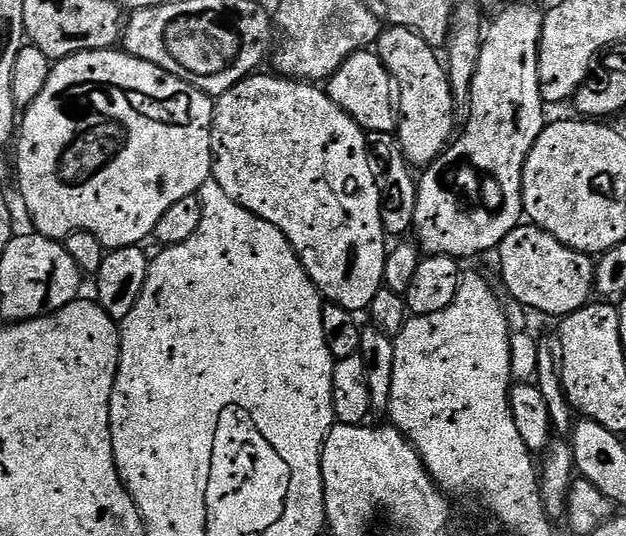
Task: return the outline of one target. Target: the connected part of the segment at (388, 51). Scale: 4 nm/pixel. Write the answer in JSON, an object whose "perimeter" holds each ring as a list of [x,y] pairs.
{"perimeter":[[[391,26],[383,29],[378,35],[376,53],[381,58],[386,70],[390,73],[391,79],[396,83],[396,139],[402,147],[400,153],[411,167],[429,167],[430,163],[440,157],[449,147],[454,134],[454,109],[456,103],[454,94],[450,91],[450,81],[446,75],[446,67],[443,59],[436,55],[435,47],[430,46],[416,32],[408,32],[408,28]]]}

